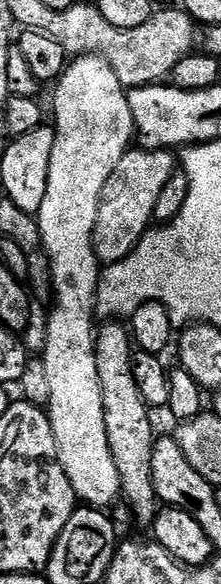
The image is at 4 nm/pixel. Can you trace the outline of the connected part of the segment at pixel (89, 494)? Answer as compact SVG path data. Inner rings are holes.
M87 52L75 57L67 65L53 90L54 147L48 168L48 192L44 192L44 204L40 204L36 215L42 247L50 258L50 280L52 295L54 294L54 311L46 322L46 354L44 353L52 387L48 413L52 432L56 436L60 464L79 499L90 508L110 508L106 506L119 501L122 485L120 472L116 472L116 460L112 460L112 448L108 448L108 432L104 428L104 400L100 392L100 376L96 372L94 355L96 326L95 323L90 323L96 318L100 277L98 253L94 250L94 229L104 184L108 184L108 176L112 176L116 164L120 164L127 150L131 149L136 131L134 117L126 99L127 87L116 80L116 72L112 72L108 60L97 53Z

